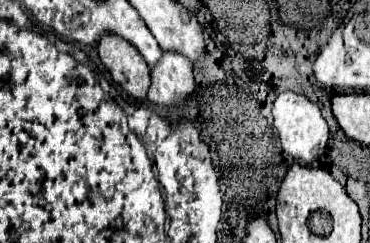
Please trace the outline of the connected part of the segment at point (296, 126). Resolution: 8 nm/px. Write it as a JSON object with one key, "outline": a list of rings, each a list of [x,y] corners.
{"outline":[[[285,91],[273,101],[273,127],[279,133],[283,151],[289,153],[295,161],[303,163],[317,161],[329,143],[329,127],[321,115],[319,105],[309,101],[305,95],[293,91]]]}

